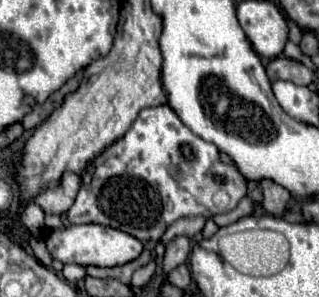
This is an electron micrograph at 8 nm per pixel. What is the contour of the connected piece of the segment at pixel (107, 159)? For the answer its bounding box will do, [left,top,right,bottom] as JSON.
[68,105,246,243]

